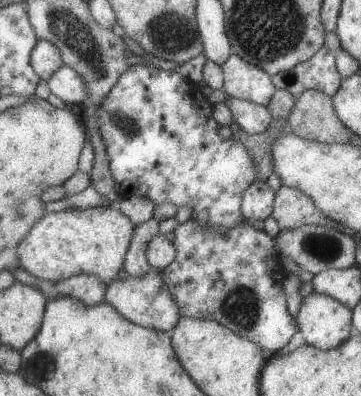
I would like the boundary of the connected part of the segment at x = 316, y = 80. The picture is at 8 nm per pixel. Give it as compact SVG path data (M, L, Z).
M325 46L310 62L298 63L272 77L277 89L288 91L296 98L308 89L333 97L339 91L342 79L337 69L335 53L330 52Z

